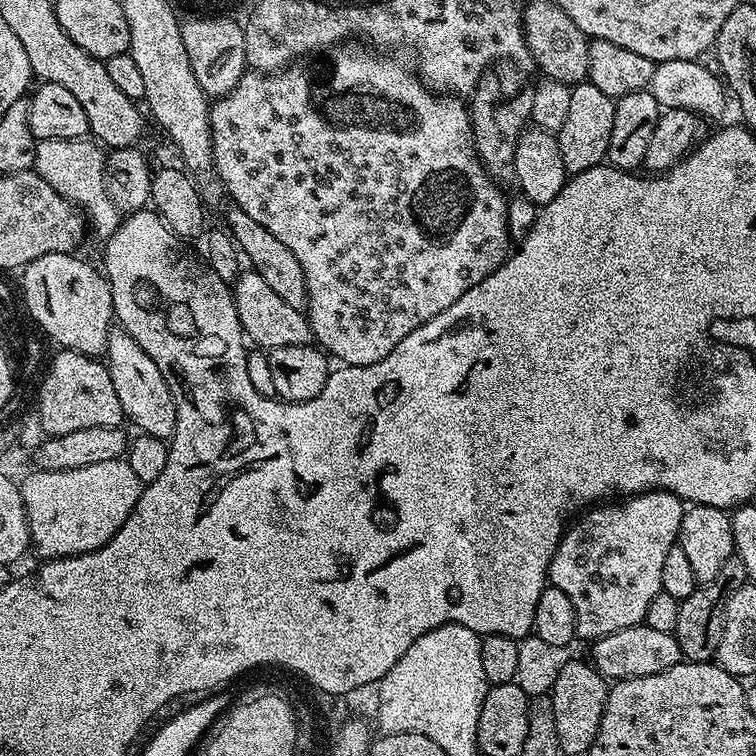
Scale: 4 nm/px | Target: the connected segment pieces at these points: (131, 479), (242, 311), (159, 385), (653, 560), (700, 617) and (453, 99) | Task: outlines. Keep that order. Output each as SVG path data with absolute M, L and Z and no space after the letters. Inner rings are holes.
M127 459L94 462L94 466L82 466L76 470L32 470L20 484L31 547L34 552L36 548L41 561L61 560L64 556L77 556L98 550L103 544L110 542L110 538L114 538L114 534L124 525L126 518L130 518L141 491L138 474L130 470Z
M251 270L241 271L231 285L231 290L240 328L251 343L252 340L256 343L253 345L257 349L293 349L313 343L311 323L308 321L307 315L299 308L286 306L286 302L282 302L282 298L278 298L278 294L274 294L274 290L270 290L270 286L264 281L262 274Z
M119 326L113 327L108 334L106 367L125 417L133 420L143 435L167 441L176 429L176 407L170 386L166 378L162 378L162 370L154 366L154 358L150 358L150 354L146 354L146 350L142 350L142 346Z
M653 490L629 496L619 502L593 506L575 522L567 525L564 536L552 555L548 578L551 587L563 590L566 598L570 598L576 615L576 634L581 641L595 642L606 634L644 623L650 601L654 599L654 594L661 592L662 561L680 539L685 507L685 501L674 494Z
M732 555L726 558L722 570L712 581L699 585L690 598L680 601L678 610L678 626L676 627L676 641L680 647L680 655L685 661L702 664L711 661L718 650L718 642L722 642L722 630L726 622L726 606L730 598L742 585L749 583L746 566L742 558Z
M344 42L327 53L328 60L312 58L307 62L293 62L279 72L248 70L234 90L219 97L208 109L212 166L215 175L220 175L225 190L232 195L231 203L246 210L254 222L266 226L274 238L280 239L294 253L306 280L336 280L336 292L376 292L376 356L372 356L373 362L382 362L410 330L418 330L422 322L430 322L430 318L442 314L446 306L454 306L466 290L478 286L482 278L489 276L510 255L508 200L500 193L501 185L488 175L488 169L476 154L472 118L465 101L463 104L460 101L463 99L452 94L438 98L413 69L411 72L398 61L382 55L386 54L363 43Z

